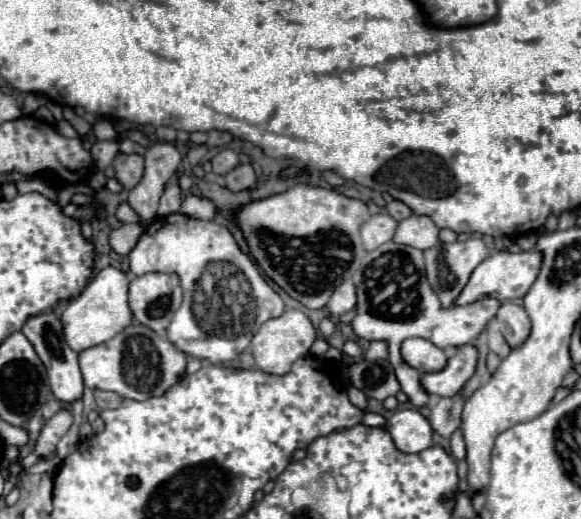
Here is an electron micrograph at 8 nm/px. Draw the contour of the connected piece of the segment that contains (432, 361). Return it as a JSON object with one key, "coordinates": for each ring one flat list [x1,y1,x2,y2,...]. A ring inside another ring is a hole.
{"coordinates":[[407,338,401,344,401,356,419,372,439,372,447,364,445,352,423,338]]}

